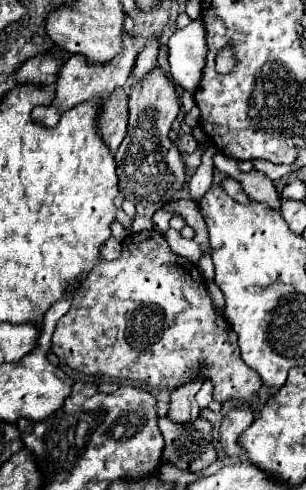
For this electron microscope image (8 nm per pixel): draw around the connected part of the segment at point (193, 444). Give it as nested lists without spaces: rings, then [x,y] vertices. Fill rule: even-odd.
[[[161,417],[159,429],[165,439],[161,463],[195,473],[217,461],[217,447],[211,433],[213,427],[205,417],[185,425],[175,423],[169,417]]]

